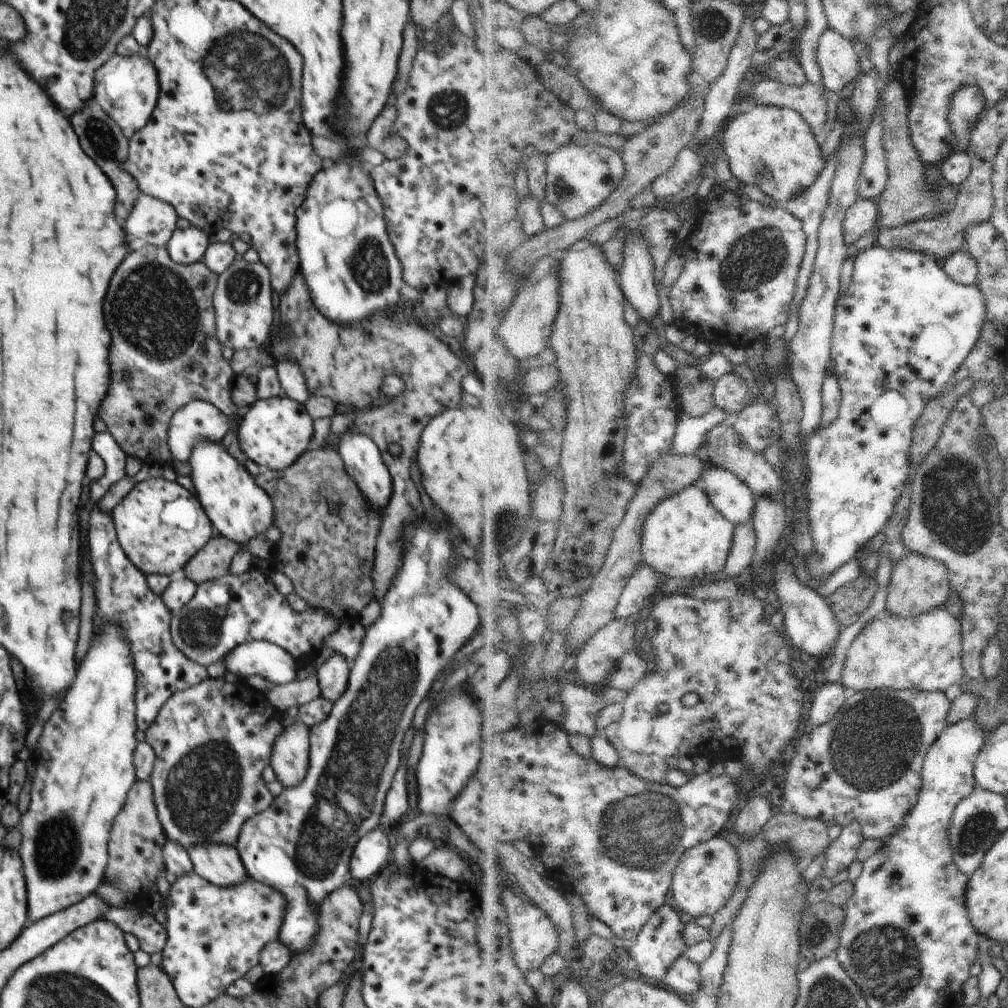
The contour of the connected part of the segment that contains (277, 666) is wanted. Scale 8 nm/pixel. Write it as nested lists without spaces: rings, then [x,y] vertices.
[[[262,639],[236,646],[221,661],[236,676],[246,678],[258,674],[275,685],[295,681],[301,666],[281,646]]]

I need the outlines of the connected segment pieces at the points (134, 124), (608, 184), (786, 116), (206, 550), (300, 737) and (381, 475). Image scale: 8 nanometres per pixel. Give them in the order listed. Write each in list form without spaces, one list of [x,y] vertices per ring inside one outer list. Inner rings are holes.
[[[143,52],[134,56],[114,56],[96,70],[94,99],[127,134],[133,134],[151,119],[160,96],[159,78],[154,64]]]
[[[600,144],[564,146],[558,152],[550,153],[547,200],[560,209],[566,220],[580,220],[592,212],[598,212],[612,198],[627,172],[623,150]]]
[[[755,104],[749,112],[733,115],[723,137],[724,152],[728,153],[731,167],[737,180],[745,184],[757,184],[762,190],[776,199],[779,204],[787,205],[791,200],[802,196],[814,187],[828,166],[823,146],[818,144],[814,129],[803,113],[794,109]]]
[[[215,533],[184,566],[184,574],[196,584],[216,580],[229,572],[232,558],[241,548],[237,542]]]
[[[296,720],[276,738],[269,765],[284,788],[294,788],[302,784],[309,760],[309,728]]]
[[[348,432],[348,434],[336,437],[332,444],[345,463],[345,470],[348,472],[348,476],[356,481],[356,486],[364,494],[364,500],[366,502],[370,500],[374,504],[374,512],[376,512],[376,506],[386,506],[386,502],[388,502],[388,498],[392,494],[392,480],[390,480],[388,468],[384,464],[384,459],[378,446],[366,434],[355,432]]]

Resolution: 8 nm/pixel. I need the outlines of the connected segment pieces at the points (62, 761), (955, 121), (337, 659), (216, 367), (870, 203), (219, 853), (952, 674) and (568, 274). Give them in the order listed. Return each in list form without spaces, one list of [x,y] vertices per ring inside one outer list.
[[[103,620],[102,628],[100,628],[98,632],[94,632],[92,644],[90,644],[90,648],[88,648],[88,652],[86,652],[86,656],[84,656],[84,660],[82,660],[78,672],[76,672],[76,680],[74,680],[74,684],[70,686],[68,694],[66,694],[64,700],[60,702],[58,710],[54,710],[52,718],[44,724],[42,736],[40,736],[40,740],[38,740],[38,742],[40,742],[38,746],[40,746],[42,762],[40,762],[40,766],[36,766],[36,772],[34,772],[34,778],[32,780],[34,784],[32,784],[30,791],[30,796],[32,796],[32,798],[30,798],[27,812],[21,815],[21,821],[19,822],[20,826],[18,827],[22,834],[22,840],[18,852],[26,880],[28,923],[36,923],[38,920],[44,919],[46,916],[76,905],[84,898],[94,894],[98,886],[104,882],[108,859],[108,840],[110,840],[112,824],[114,824],[116,816],[120,814],[120,810],[122,810],[122,807],[124,806],[127,792],[137,780],[133,760],[134,749],[137,745],[135,737],[137,730],[135,719],[135,692],[136,671],[134,668],[134,659],[132,658],[132,654],[130,654],[130,648],[128,648],[128,640],[126,640],[126,636],[124,636],[124,630],[118,626],[118,623],[110,624],[106,620]]]
[[[976,84],[964,86],[955,92],[949,117],[951,128],[960,140],[955,152],[966,151],[970,146],[972,128],[979,122],[985,104],[986,95]]]
[[[340,653],[330,656],[317,670],[321,697],[335,703],[348,688],[350,666]]]
[[[148,245],[132,251],[122,260],[120,268],[116,268],[110,280],[104,298],[104,320],[112,336],[110,388],[98,408],[98,416],[106,422],[109,433],[127,456],[135,456],[136,460],[141,460],[143,464],[167,465],[180,476],[190,476],[192,468],[188,460],[174,462],[169,448],[169,422],[179,408],[200,399],[213,404],[224,416],[228,416],[228,420],[241,420],[239,408],[232,400],[236,374],[231,364],[222,357],[222,345],[217,337],[213,294],[218,277],[203,260],[181,265],[170,258],[166,246]]]
[[[859,198],[855,206],[848,211],[845,236],[848,244],[856,244],[860,238],[876,231],[876,222],[880,218],[880,208],[877,200],[864,200]]]
[[[198,844],[187,851],[193,872],[218,887],[240,885],[248,876],[235,845]]]
[[[945,605],[914,618],[884,613],[877,617],[876,624],[868,624],[854,641],[841,680],[857,691],[920,688],[946,692],[950,686],[960,685],[964,678],[962,650],[960,620],[954,618]]]
[[[583,237],[574,246],[560,253],[562,257],[562,310],[554,325],[551,347],[558,360],[560,381],[564,384],[564,398],[568,402],[568,426],[563,435],[561,465],[567,484],[566,508],[560,520],[560,532],[552,558],[544,571],[543,579],[552,598],[585,597],[596,577],[602,572],[616,532],[627,518],[632,501],[639,492],[639,485],[620,472],[626,458],[628,418],[627,394],[636,380],[640,357],[635,329],[628,324],[624,306],[627,303],[620,273],[610,264],[603,245],[594,244]]]

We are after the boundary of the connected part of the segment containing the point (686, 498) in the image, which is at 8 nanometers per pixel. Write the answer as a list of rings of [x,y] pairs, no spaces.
[[[693,484],[680,494],[662,500],[648,518],[642,536],[645,563],[674,578],[714,580],[727,569],[737,530],[738,525],[716,508],[711,496]]]

